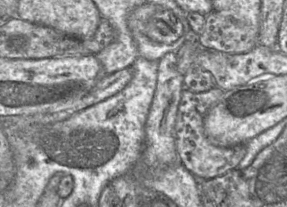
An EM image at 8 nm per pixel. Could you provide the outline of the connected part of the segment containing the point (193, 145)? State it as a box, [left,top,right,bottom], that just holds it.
[175,87,246,179]

